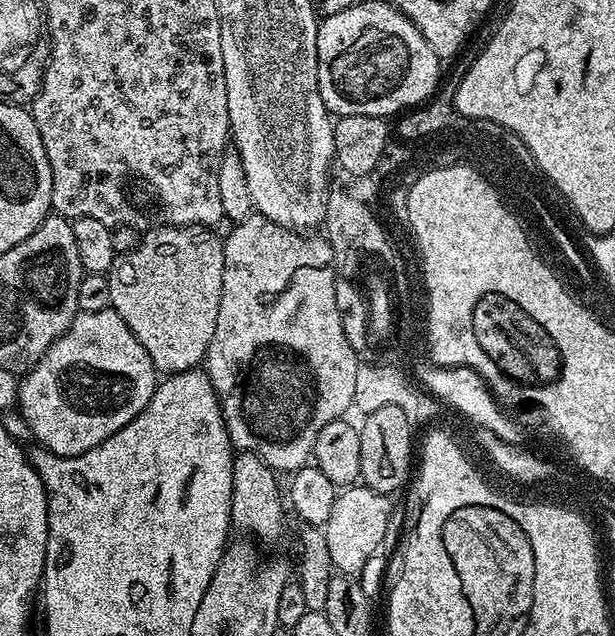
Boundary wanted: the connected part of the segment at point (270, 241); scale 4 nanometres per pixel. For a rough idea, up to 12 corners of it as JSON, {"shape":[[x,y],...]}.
{"shape":[[253,213],[207,350],[232,448],[308,466],[354,404],[337,256]]}

